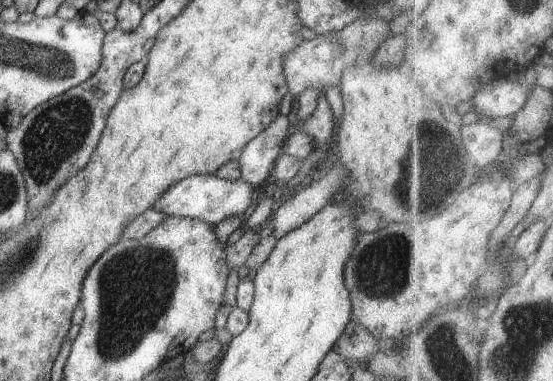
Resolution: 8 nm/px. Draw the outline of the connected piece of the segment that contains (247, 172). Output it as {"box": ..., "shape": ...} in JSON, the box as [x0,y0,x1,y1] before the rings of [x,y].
{"box":[238,117,289,187],"shape":[[[278,117],[255,139],[245,145],[238,158],[241,178],[255,187],[264,185],[275,161],[283,154],[283,143],[289,137],[289,117]]]}

